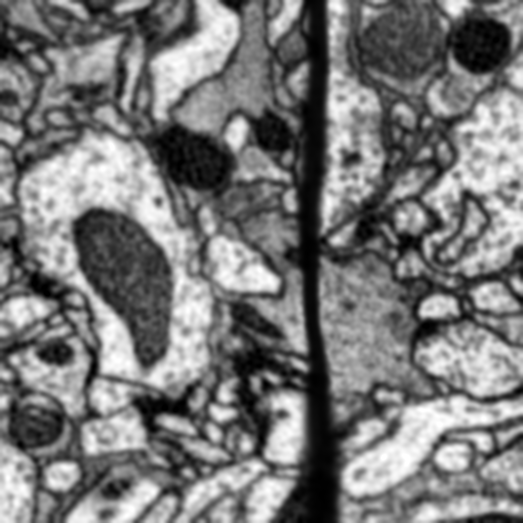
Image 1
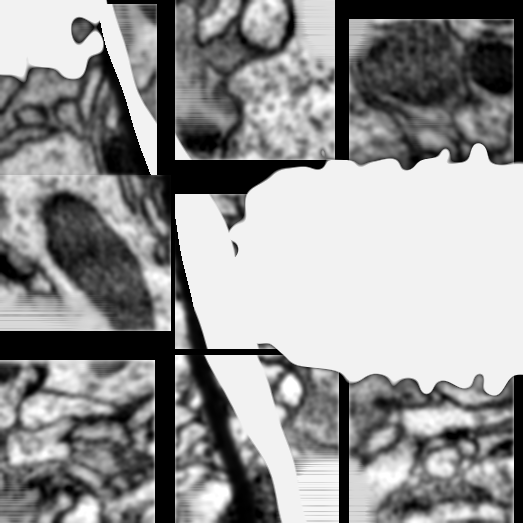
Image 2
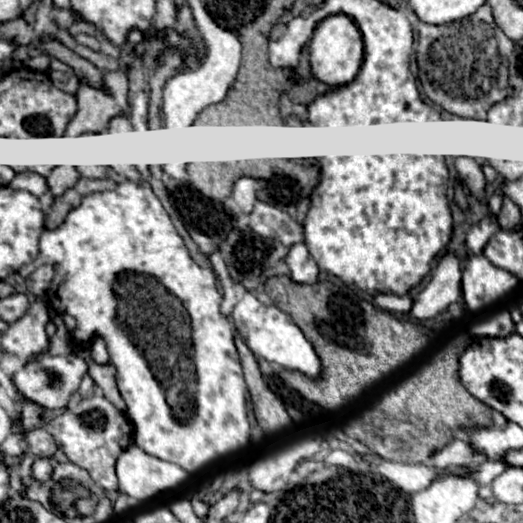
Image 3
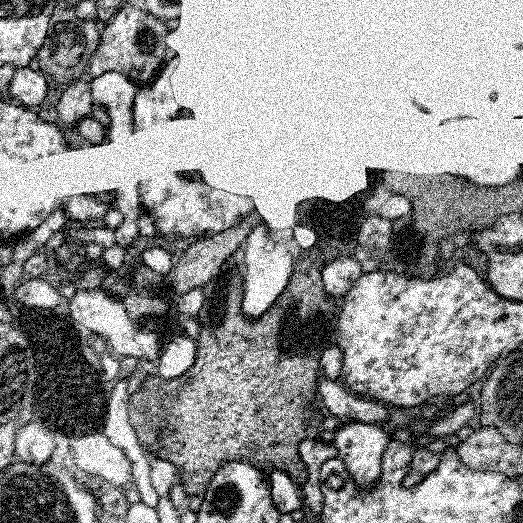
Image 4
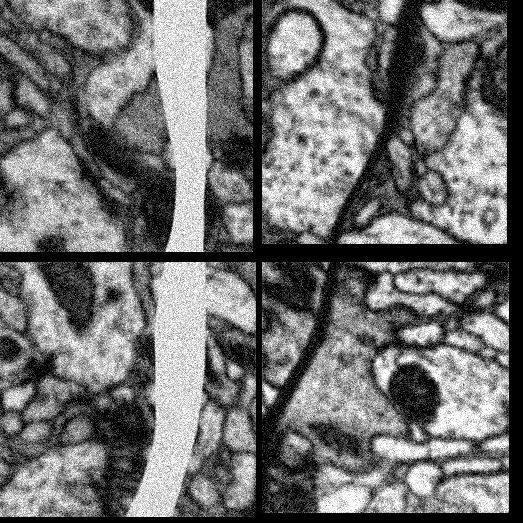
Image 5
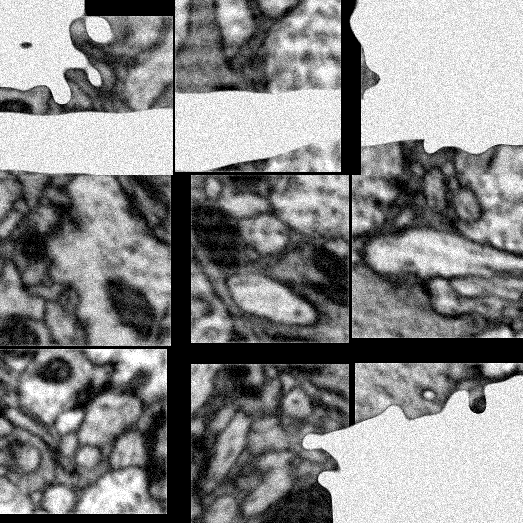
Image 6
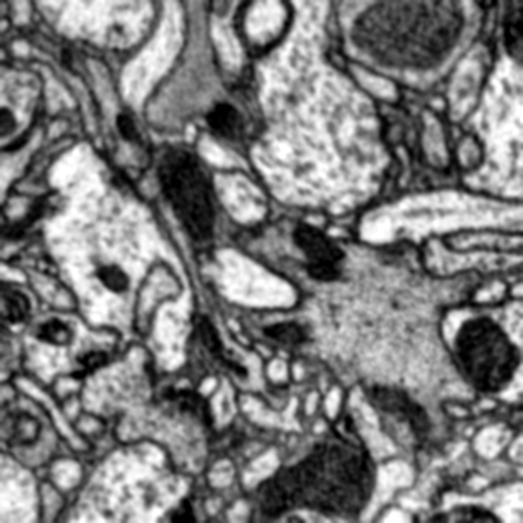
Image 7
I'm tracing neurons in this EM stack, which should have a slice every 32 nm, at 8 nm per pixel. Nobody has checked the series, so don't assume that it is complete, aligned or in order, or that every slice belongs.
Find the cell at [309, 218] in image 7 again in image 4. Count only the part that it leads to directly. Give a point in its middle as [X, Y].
[330, 363]

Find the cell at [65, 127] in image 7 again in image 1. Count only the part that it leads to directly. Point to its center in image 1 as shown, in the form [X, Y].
[58, 119]

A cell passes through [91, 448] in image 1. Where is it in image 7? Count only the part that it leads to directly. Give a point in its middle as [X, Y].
[72, 407]

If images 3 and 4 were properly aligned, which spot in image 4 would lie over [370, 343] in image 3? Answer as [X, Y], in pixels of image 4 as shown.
[290, 353]

